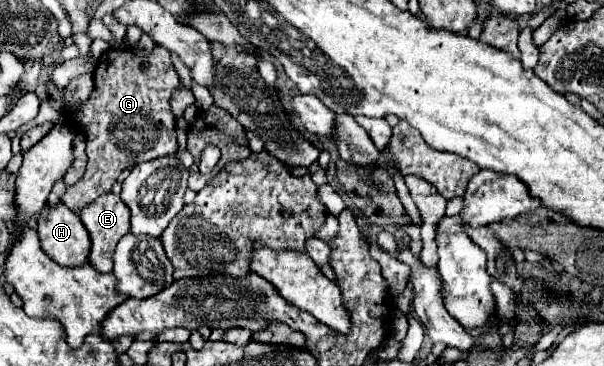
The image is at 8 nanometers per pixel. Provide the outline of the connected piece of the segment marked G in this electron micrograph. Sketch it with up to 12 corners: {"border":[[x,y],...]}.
{"border":[[101,54],[75,116],[79,214],[131,164],[177,152],[171,54]]}

